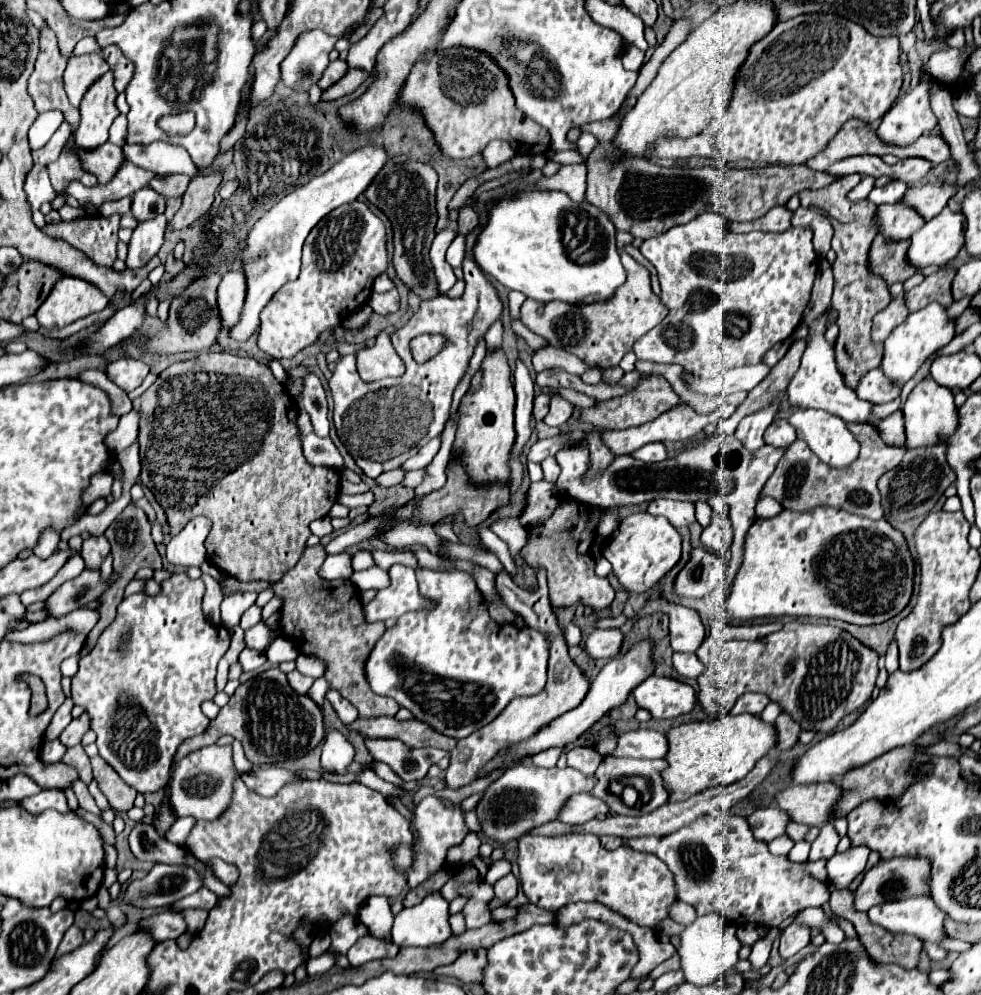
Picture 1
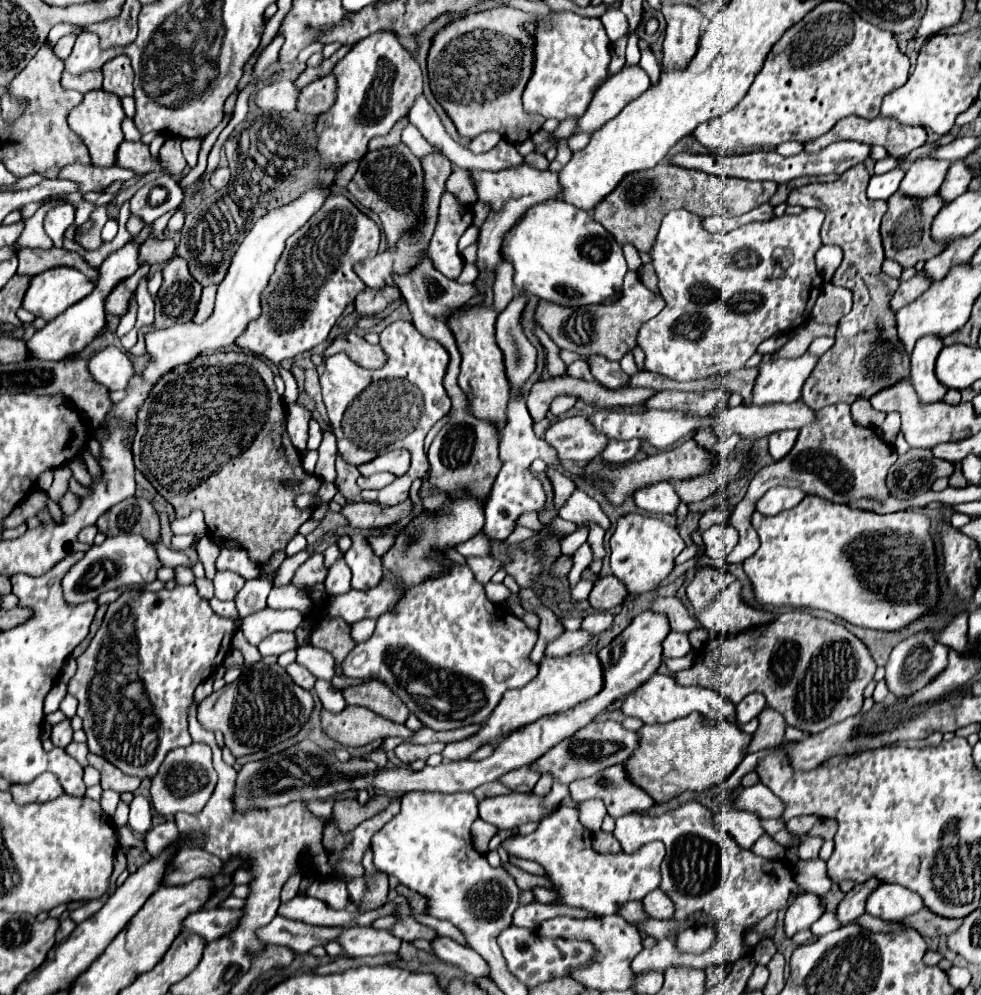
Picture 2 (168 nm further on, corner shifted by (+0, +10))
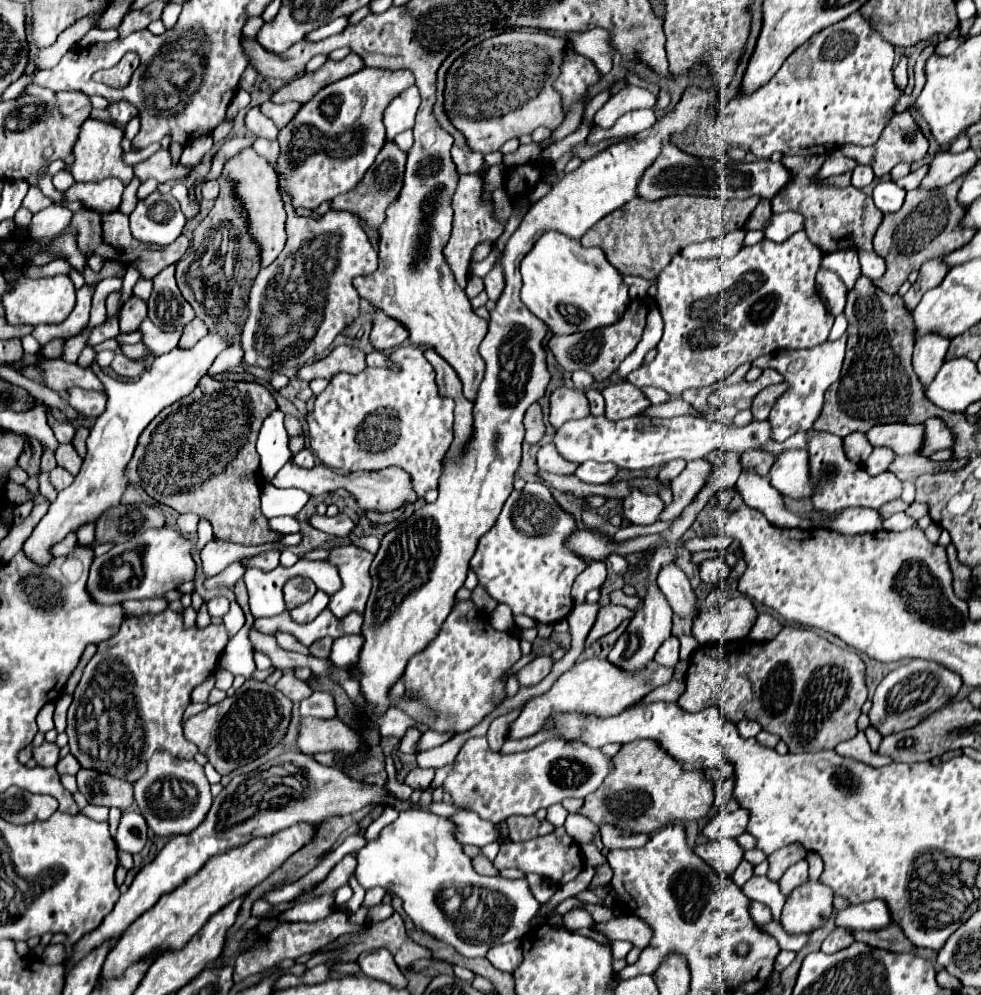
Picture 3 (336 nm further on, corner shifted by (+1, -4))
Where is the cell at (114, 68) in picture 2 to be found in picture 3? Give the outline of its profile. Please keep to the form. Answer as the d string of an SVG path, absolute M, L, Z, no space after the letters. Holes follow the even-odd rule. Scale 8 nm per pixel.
M117 102L117 104L111 104L111 106L109 106L109 114L111 114L113 122L125 126L131 118L137 116L137 110L135 110L131 104L125 104L125 102L121 104L121 102Z

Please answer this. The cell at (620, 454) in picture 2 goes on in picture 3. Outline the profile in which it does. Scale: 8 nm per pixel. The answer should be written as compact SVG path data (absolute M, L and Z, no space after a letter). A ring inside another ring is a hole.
M583 462L575 476L585 484L607 484L615 476L617 468L611 464L595 464L595 462Z

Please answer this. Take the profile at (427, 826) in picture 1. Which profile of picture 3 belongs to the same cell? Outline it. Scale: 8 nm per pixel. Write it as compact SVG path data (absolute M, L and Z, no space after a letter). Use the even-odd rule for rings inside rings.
M425 810L399 812L399 818L385 826L379 838L367 842L367 846L357 852L355 878L365 890L381 886L397 894L417 928L451 944L465 958L485 956L491 944L525 936L541 906L525 880L477 874L471 866L471 858L463 854L461 844L453 836L453 824ZM451 896L455 896L459 904L453 912L447 912L445 902L451 900Z

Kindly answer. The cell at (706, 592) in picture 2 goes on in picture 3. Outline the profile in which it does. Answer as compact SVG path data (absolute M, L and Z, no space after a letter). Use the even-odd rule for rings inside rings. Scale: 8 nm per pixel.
M745 596L727 600L725 610L703 608L693 622L693 638L701 646L723 645L747 638L755 624L755 608Z

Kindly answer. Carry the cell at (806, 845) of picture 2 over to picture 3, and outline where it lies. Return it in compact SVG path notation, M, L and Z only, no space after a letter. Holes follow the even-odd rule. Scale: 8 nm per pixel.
M801 860L801 862L793 864L793 866L783 874L783 878L779 880L779 888L781 888L781 892L783 892L785 896L789 896L789 894L793 892L793 888L801 886L805 880L807 880L807 862Z

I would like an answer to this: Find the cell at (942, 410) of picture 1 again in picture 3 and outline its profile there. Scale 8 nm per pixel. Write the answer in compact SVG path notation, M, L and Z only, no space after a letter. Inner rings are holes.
M927 334L927 338L917 338L915 352L913 352L913 366L923 384L929 384L935 378L935 372L941 368L949 338L941 338L941 334Z

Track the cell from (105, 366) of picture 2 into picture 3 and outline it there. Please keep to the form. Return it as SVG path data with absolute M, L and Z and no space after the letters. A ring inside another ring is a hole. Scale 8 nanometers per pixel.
M71 388L71 390L67 390L67 402L71 408L75 408L83 416L91 418L91 416L103 414L103 408L107 404L107 396L103 392L95 392L95 390Z

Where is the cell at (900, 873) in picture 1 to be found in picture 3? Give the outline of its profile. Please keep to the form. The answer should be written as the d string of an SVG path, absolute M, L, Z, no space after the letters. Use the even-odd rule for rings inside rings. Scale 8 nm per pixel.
M835 928L835 930L825 938L825 942L823 942L823 946L821 946L821 952L833 954L833 952L837 952L837 950L841 950L841 948L851 946L853 942L855 942L853 936L851 936L845 928Z

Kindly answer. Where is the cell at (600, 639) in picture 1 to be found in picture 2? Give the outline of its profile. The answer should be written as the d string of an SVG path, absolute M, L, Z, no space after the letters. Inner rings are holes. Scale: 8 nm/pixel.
M576 630L576 632L564 632L558 640L554 640L552 644L548 644L546 648L546 656L554 654L554 656L564 656L564 654L572 654L580 648L584 648L594 636L586 630Z

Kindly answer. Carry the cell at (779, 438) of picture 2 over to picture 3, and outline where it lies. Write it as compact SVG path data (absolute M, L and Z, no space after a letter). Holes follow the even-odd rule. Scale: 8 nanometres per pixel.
M787 450L777 456L775 466L769 472L771 486L779 490L783 496L793 500L811 498L815 488L811 486L809 466L807 466L807 450Z

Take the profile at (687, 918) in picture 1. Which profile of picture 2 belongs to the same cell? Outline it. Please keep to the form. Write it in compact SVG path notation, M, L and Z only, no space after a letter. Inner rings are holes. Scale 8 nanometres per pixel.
M660 890L650 892L644 898L644 910L652 918L660 918L660 920L674 916L674 904L672 904L672 900L668 900L668 896L664 896L664 892L660 892Z

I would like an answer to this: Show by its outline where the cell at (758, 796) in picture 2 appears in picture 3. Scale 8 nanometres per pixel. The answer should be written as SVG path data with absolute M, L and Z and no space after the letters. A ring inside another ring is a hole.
M739 808L735 812L719 812L713 820L707 822L707 826L701 830L701 834L707 840L723 840L723 838L737 838L745 832L749 822L749 812Z

